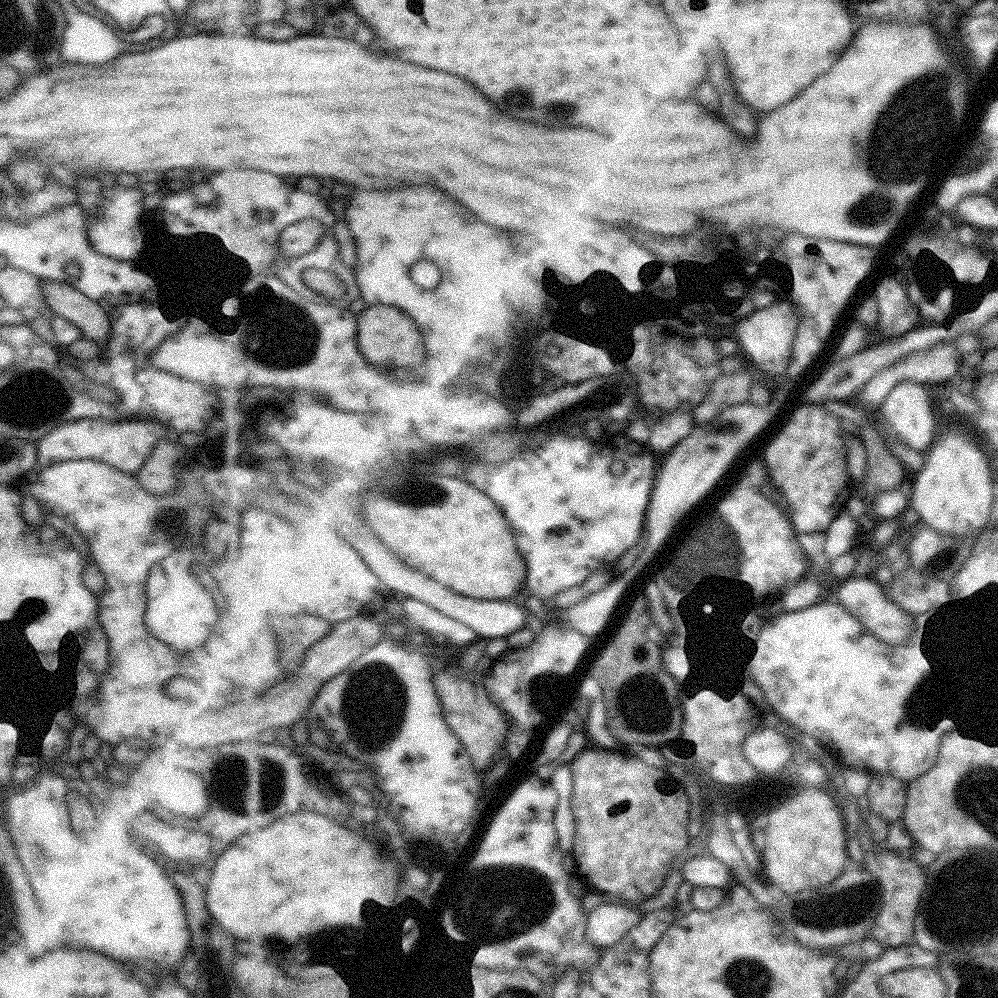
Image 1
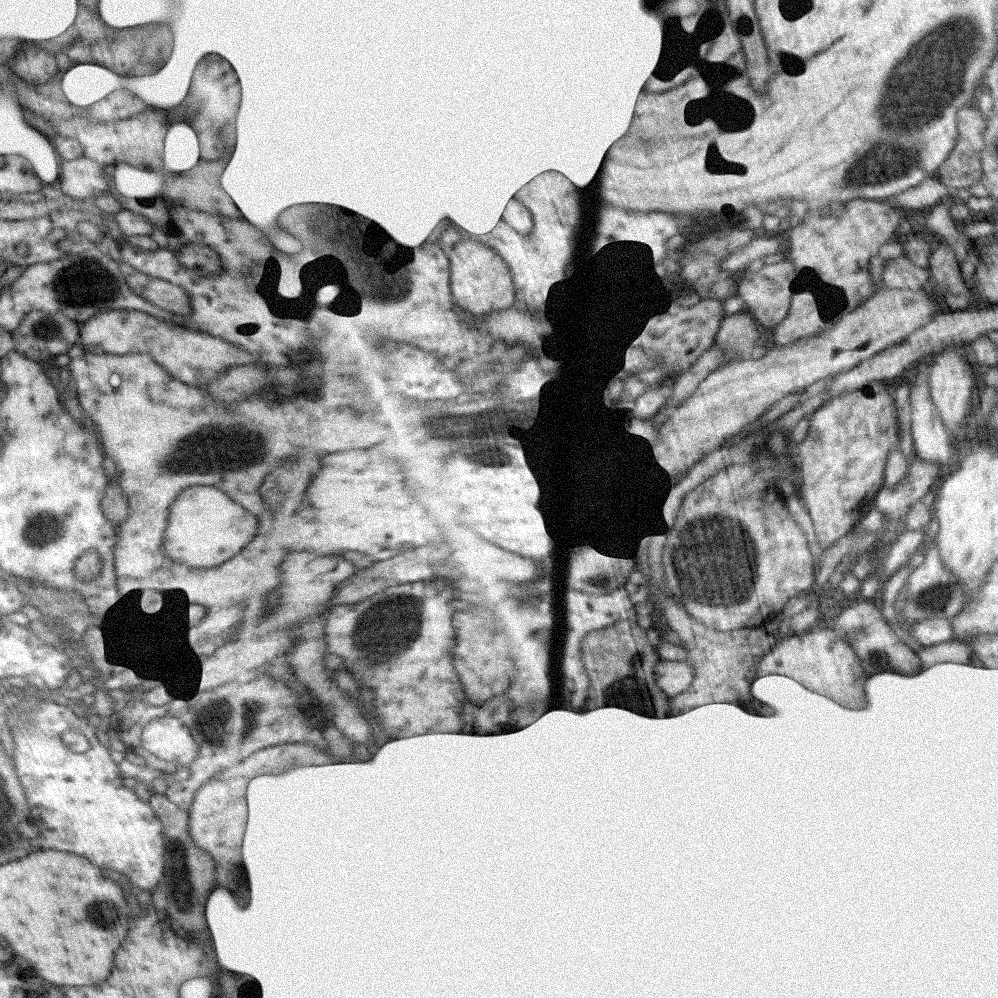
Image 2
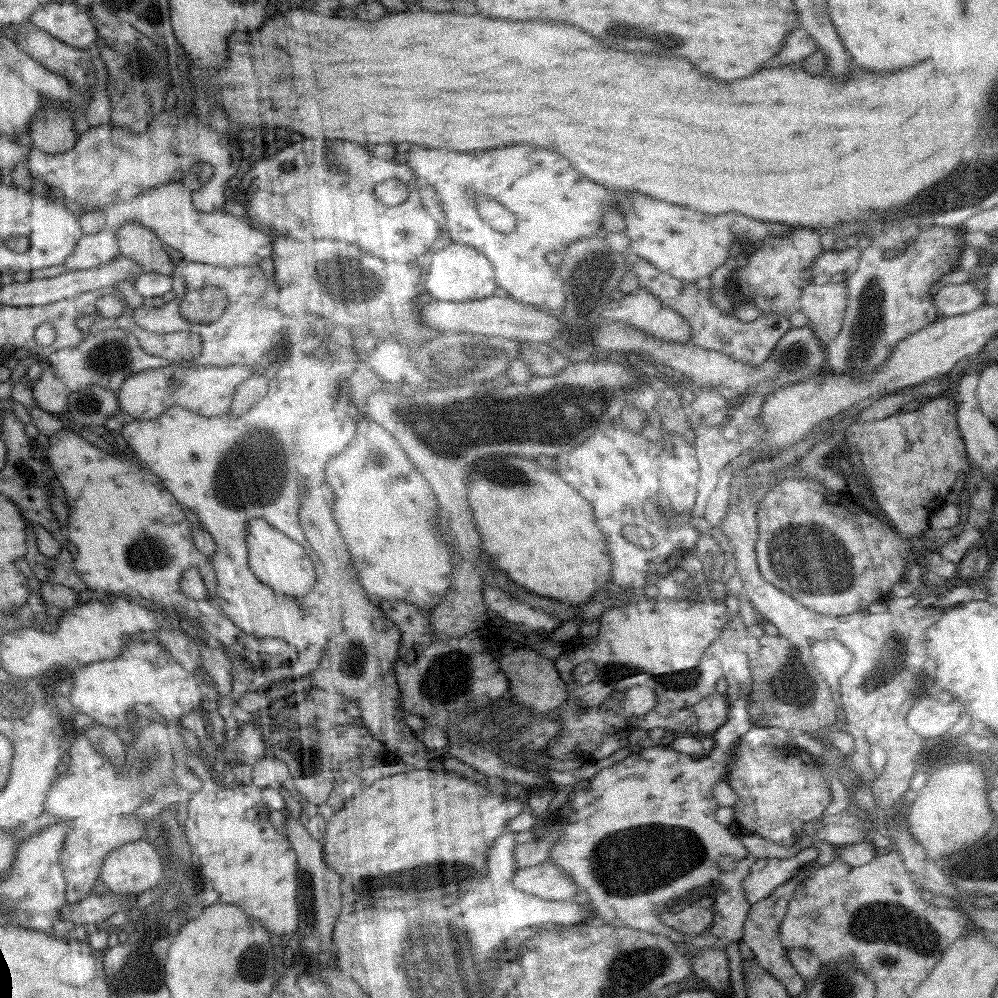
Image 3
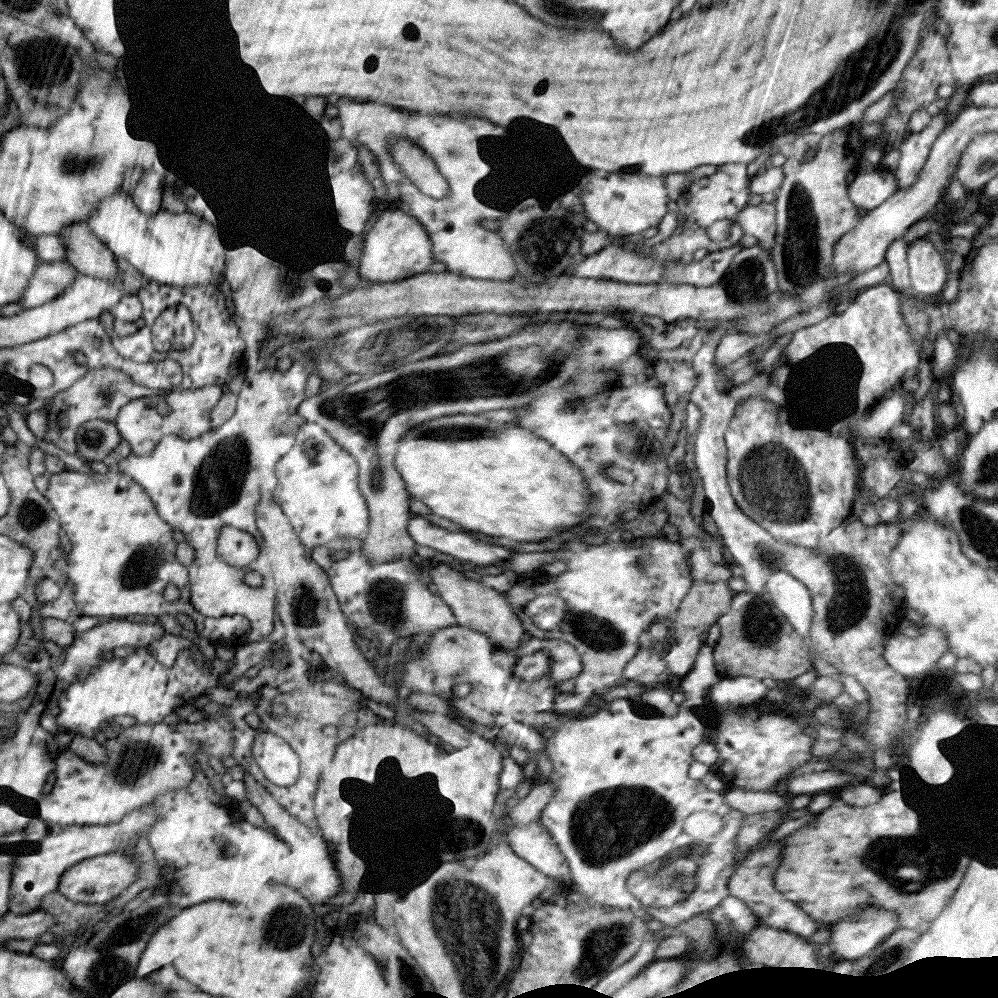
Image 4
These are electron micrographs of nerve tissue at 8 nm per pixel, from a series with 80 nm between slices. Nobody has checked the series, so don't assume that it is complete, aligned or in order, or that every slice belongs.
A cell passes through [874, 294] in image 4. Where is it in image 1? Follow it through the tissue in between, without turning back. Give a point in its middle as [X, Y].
[808, 458]

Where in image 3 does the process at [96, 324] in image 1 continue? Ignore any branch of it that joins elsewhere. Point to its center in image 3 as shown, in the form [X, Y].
[133, 241]

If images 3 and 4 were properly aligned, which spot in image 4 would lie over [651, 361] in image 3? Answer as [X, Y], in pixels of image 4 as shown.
[620, 309]

